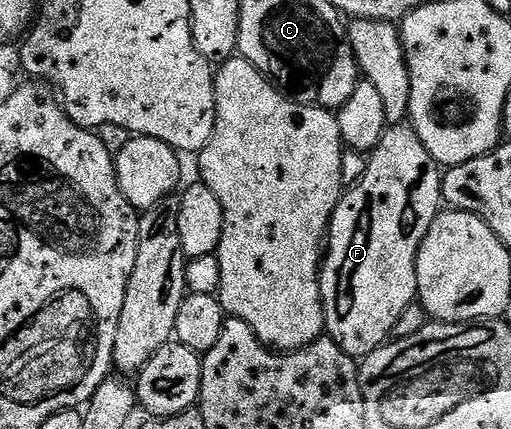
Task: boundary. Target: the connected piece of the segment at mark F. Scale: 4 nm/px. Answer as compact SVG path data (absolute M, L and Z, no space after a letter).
M410 122L392 123L388 126L383 139L375 146L375 150L370 152L367 168L363 171L363 176L359 179L359 184L355 188L348 190L343 198L339 200L337 209L331 218L329 228L329 242L325 247L325 258L321 263L319 272L319 292L323 298L323 322L326 334L345 353L349 353L357 361L366 359L369 353L373 353L384 343L392 338L397 317L409 309L409 305L416 302L419 290L417 289L417 253L424 237L429 233L429 225L439 216L441 204L443 203L443 175L441 168L436 163L435 158L425 149L421 137L417 137L414 127Z

